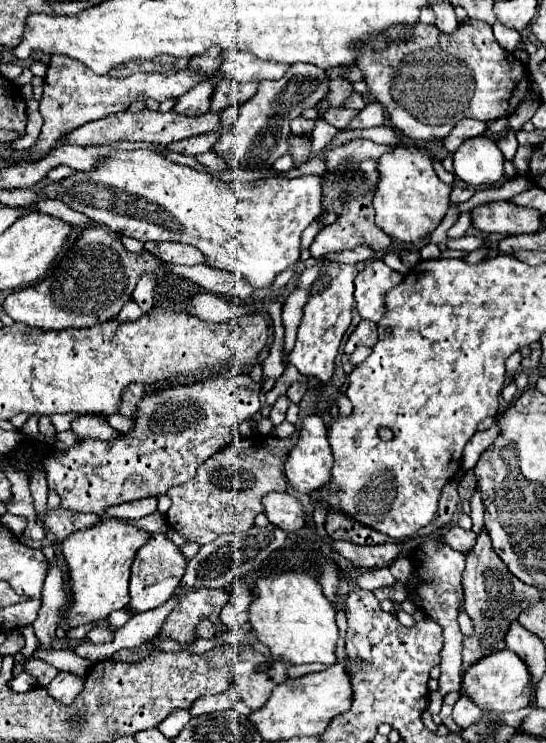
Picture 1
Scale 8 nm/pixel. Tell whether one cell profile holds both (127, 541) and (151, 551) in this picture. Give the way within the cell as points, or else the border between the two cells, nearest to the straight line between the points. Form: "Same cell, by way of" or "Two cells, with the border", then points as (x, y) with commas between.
Two cells, with the border (125, 609), (129, 602), (129, 581), (134, 558), (138, 550), (148, 542), (151, 533)

